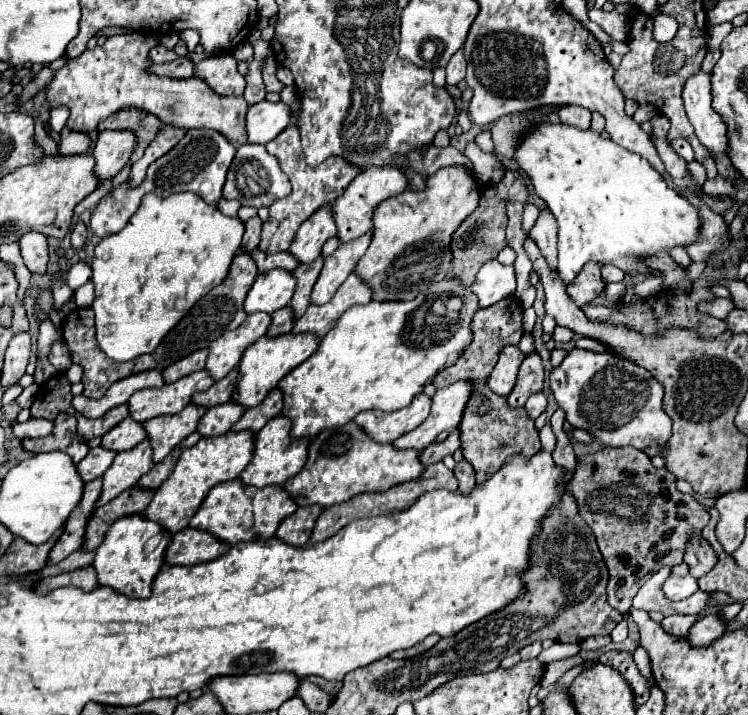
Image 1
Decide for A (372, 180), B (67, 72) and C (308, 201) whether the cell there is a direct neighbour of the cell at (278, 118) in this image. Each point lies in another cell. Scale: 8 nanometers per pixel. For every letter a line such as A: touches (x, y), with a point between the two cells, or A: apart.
A: apart
B: touches (245, 124)
C: touches (277, 135)

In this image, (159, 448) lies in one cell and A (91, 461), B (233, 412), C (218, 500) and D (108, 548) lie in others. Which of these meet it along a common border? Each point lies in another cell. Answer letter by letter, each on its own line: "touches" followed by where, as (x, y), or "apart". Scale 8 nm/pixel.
A: apart
B: touches (199, 419)
C: apart
D: apart

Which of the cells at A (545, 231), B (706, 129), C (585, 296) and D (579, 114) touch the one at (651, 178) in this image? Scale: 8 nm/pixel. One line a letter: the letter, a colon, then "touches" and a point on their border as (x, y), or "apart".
A: touches (556, 235)
B: apart
C: touches (583, 267)
D: touches (574, 125)

